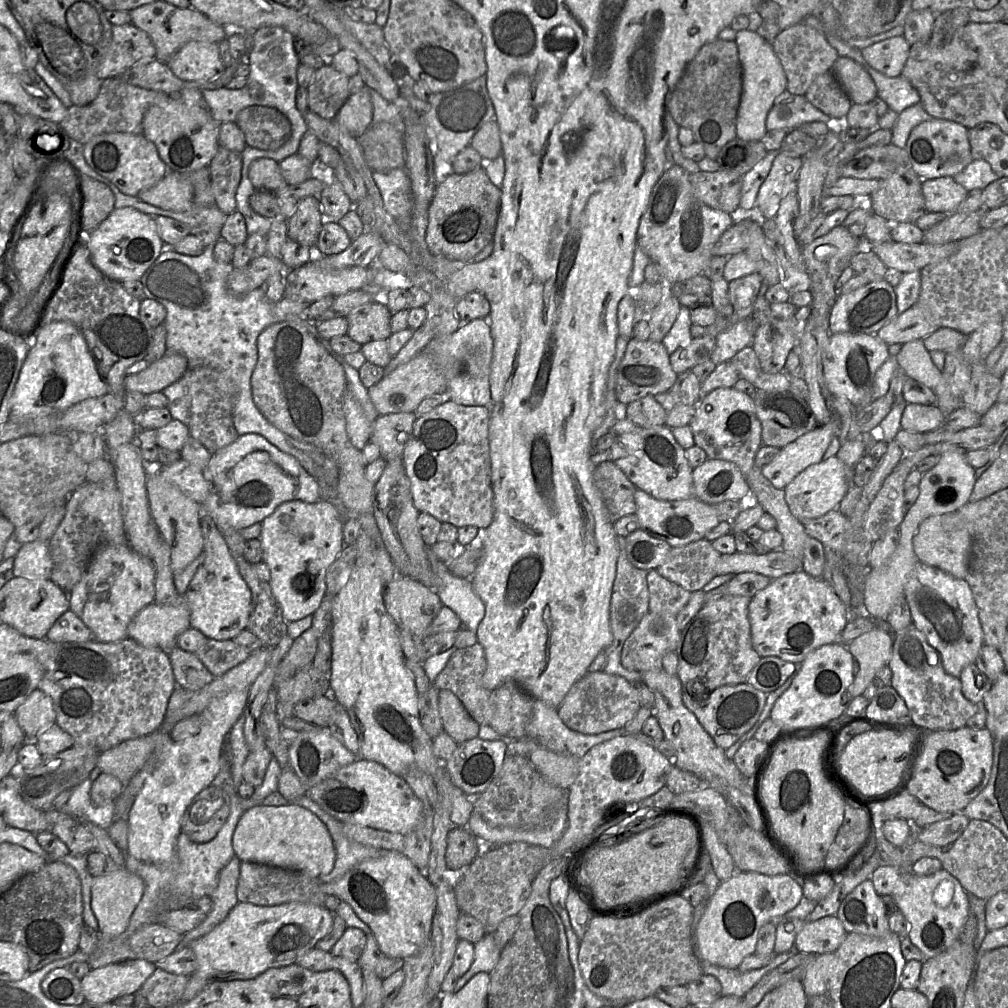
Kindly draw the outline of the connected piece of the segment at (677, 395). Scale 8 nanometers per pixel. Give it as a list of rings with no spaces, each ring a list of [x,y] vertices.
[[[687,370],[678,375],[675,384],[667,391],[664,398],[661,398],[661,395],[656,395],[655,398],[667,411],[680,404],[696,406],[701,384],[696,375]]]

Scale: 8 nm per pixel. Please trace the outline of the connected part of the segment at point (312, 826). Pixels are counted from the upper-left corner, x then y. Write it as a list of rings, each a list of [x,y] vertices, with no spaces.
[[[257,805],[243,813],[235,829],[232,845],[241,862],[255,862],[303,872],[320,878],[335,863],[336,850],[326,825],[300,805]]]

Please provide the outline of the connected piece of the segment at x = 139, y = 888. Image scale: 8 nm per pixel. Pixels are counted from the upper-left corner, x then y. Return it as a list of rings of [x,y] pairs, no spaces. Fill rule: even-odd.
[[[126,868],[104,872],[94,877],[91,887],[91,909],[98,921],[99,942],[111,941],[126,930],[130,917],[145,891],[144,880]]]

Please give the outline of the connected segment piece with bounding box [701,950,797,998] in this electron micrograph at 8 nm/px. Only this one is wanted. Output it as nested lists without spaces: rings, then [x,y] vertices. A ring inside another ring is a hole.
[[[797,950],[780,953],[774,956],[765,967],[741,972],[739,969],[729,969],[701,961],[703,974],[715,977],[721,984],[722,996],[743,998],[765,975],[786,962]]]

